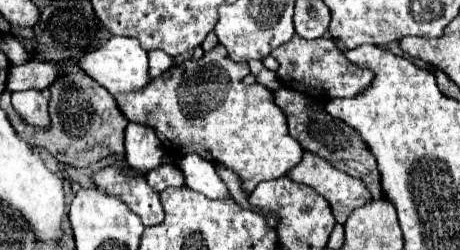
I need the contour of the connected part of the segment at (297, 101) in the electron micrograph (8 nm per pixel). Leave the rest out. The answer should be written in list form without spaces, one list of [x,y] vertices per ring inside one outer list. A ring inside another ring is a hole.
[[[278,89],[278,91],[274,91],[274,97],[276,97],[276,105],[286,113],[290,135],[304,147],[304,151],[316,153],[316,155],[324,157],[328,163],[332,163],[336,169],[362,179],[368,185],[368,189],[372,191],[372,199],[384,197],[382,187],[380,187],[380,171],[376,167],[376,159],[374,159],[372,151],[368,151],[368,145],[364,143],[364,139],[360,139],[358,131],[348,127],[344,121],[328,115],[322,105],[312,107],[310,99],[298,91]]]

